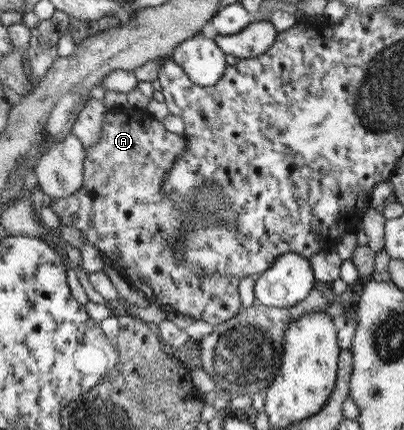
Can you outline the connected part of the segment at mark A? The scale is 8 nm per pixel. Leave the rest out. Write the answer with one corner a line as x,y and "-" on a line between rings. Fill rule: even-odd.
108,111
104,119
101,140
96,145
88,148
84,187
80,192
68,199
51,199
48,200
47,203
49,207
62,218
63,223
66,226
71,226
80,230
86,241
101,252
104,260
119,270
124,280
130,282
134,287
140,289
140,291
143,291
145,293
145,298
150,304
157,303
170,313
189,315
192,319
206,321
206,323
210,323
210,325
215,327
218,324
225,322
227,319
234,317
236,312
242,307
242,295
239,293
240,282
234,275
222,275
222,273
216,273
216,275
210,273
210,275
202,275
202,277
200,277
200,275
194,275
192,271
188,271
188,268
184,263
178,263
178,261
172,257
175,254
172,246
178,242
178,238
182,235
182,230
188,230
188,228
190,228
190,223
184,223
184,221
182,221
182,216
178,215
177,209
174,207
174,201
170,201
170,198
164,197
162,191
163,185
166,183
167,177
169,176
169,171
173,168
175,161
181,157
185,151
187,151
187,141
185,140
184,135
166,129
162,122
156,120
153,116
150,117
148,113
146,113
146,117
141,117
138,113
124,114
123,111
120,111
117,114
114,114

